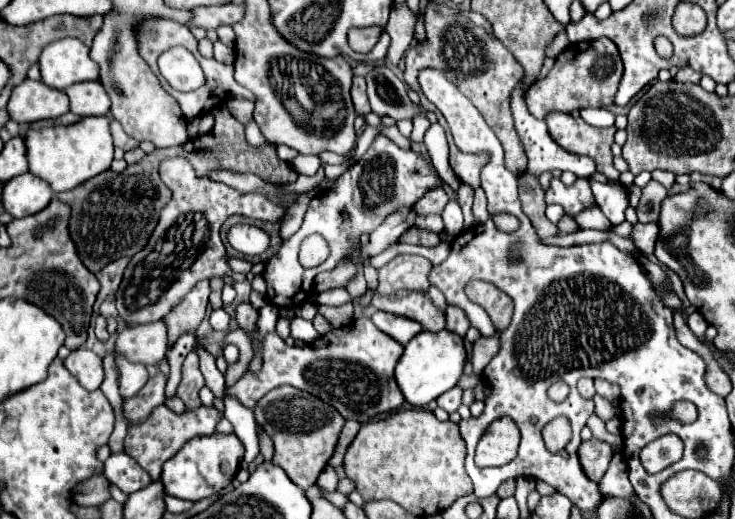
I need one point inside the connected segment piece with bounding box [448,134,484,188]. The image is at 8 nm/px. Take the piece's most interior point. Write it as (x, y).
(467, 166)

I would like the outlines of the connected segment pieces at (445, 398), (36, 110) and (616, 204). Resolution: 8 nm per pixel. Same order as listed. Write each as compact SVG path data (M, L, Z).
M454 386L454 388L450 388L448 392L444 392L442 396L438 396L438 406L440 408L444 408L448 414L450 412L456 412L458 408L460 408L460 404L462 404L462 390L458 388L458 386Z
M26 78L12 90L8 102L10 118L20 124L56 118L66 114L68 110L68 96L62 90L50 88L44 82L30 78Z
M590 180L590 188L592 188L596 204L604 212L604 216L612 224L624 222L624 212L628 208L628 190L622 186L600 184L596 180Z

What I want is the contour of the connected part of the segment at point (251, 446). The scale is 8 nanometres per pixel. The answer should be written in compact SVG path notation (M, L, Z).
M224 398L224 416L232 422L234 426L234 434L244 442L246 446L246 454L244 460L254 460L258 456L258 434L256 434L256 420L252 410L244 408L240 402L236 402L234 398Z

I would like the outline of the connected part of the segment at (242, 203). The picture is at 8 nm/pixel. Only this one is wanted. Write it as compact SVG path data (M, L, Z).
M172 158L160 164L160 178L172 190L172 200L160 210L158 224L144 246L126 266L122 284L116 292L116 308L120 318L128 326L156 322L164 318L182 298L196 286L196 282L214 276L232 276L236 282L244 282L246 276L234 272L228 266L228 254L220 242L220 228L228 216L246 216L276 224L286 208L272 202L266 194L252 192L240 194L230 186L212 182L208 178L196 178L194 168L186 158Z

